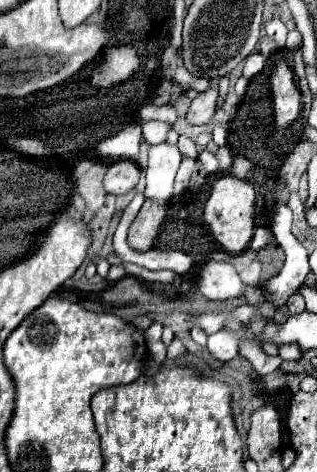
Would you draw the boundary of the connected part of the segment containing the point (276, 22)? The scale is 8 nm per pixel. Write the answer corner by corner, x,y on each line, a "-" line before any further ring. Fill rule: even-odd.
267,18
267,20
265,20
265,24
263,24
263,28
265,28
265,34
267,34
269,38
277,40
277,42
279,42
279,46
285,46
287,26
285,26
279,18

